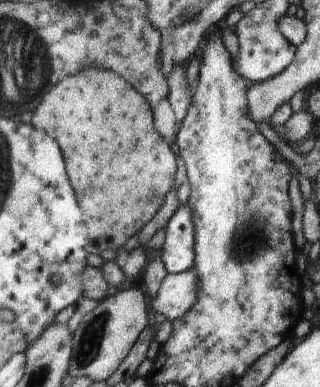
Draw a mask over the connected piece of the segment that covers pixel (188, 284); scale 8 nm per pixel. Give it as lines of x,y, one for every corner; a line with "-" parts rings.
196,269
183,273
168,273
153,298
154,312
164,314
170,322
184,316
196,304
199,276

